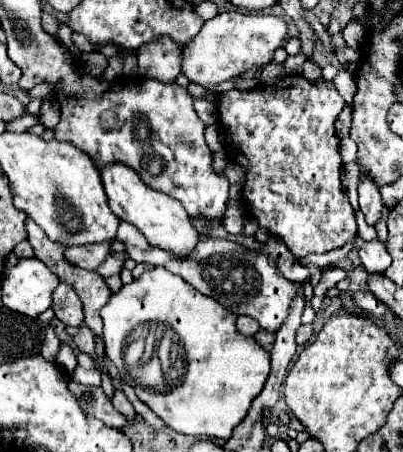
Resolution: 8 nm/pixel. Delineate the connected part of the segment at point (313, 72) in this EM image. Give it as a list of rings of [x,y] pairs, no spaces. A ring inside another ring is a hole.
[[[306,61],[304,63],[304,73],[302,73],[308,81],[312,81],[312,83],[316,83],[316,81],[320,81],[322,79],[322,69],[318,67],[318,65],[314,65],[312,61]]]

